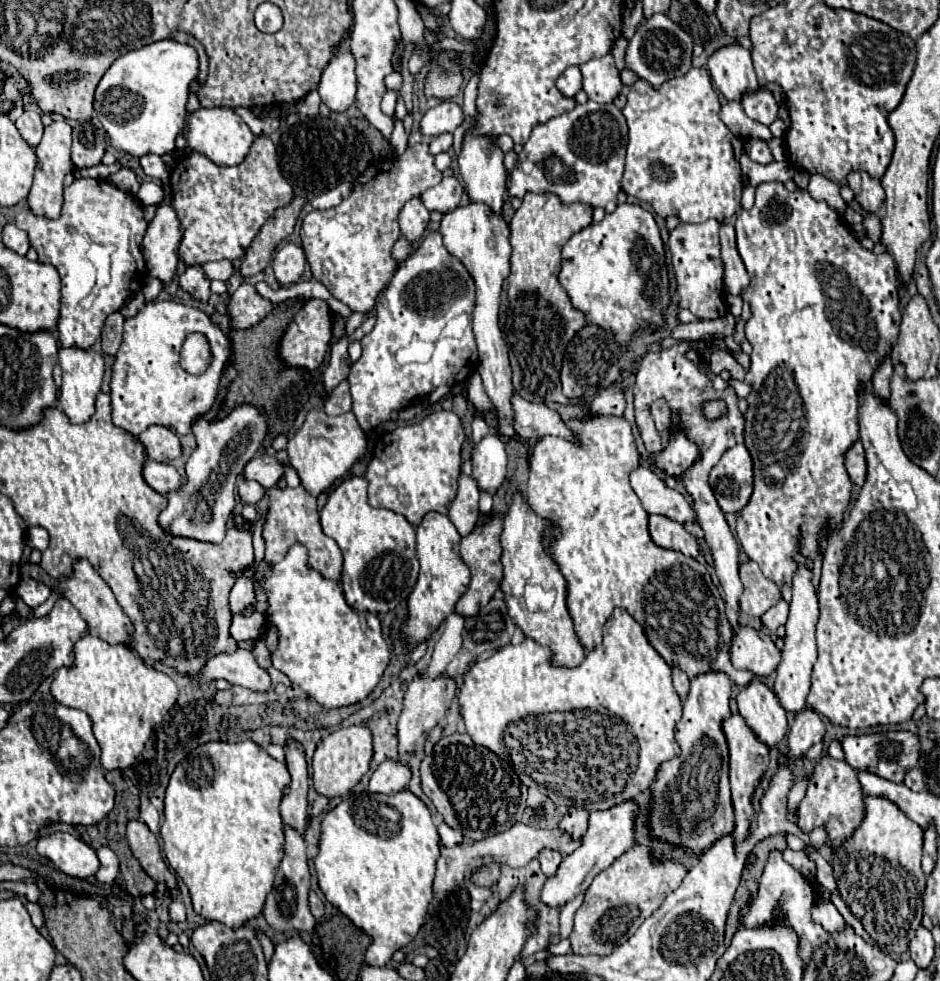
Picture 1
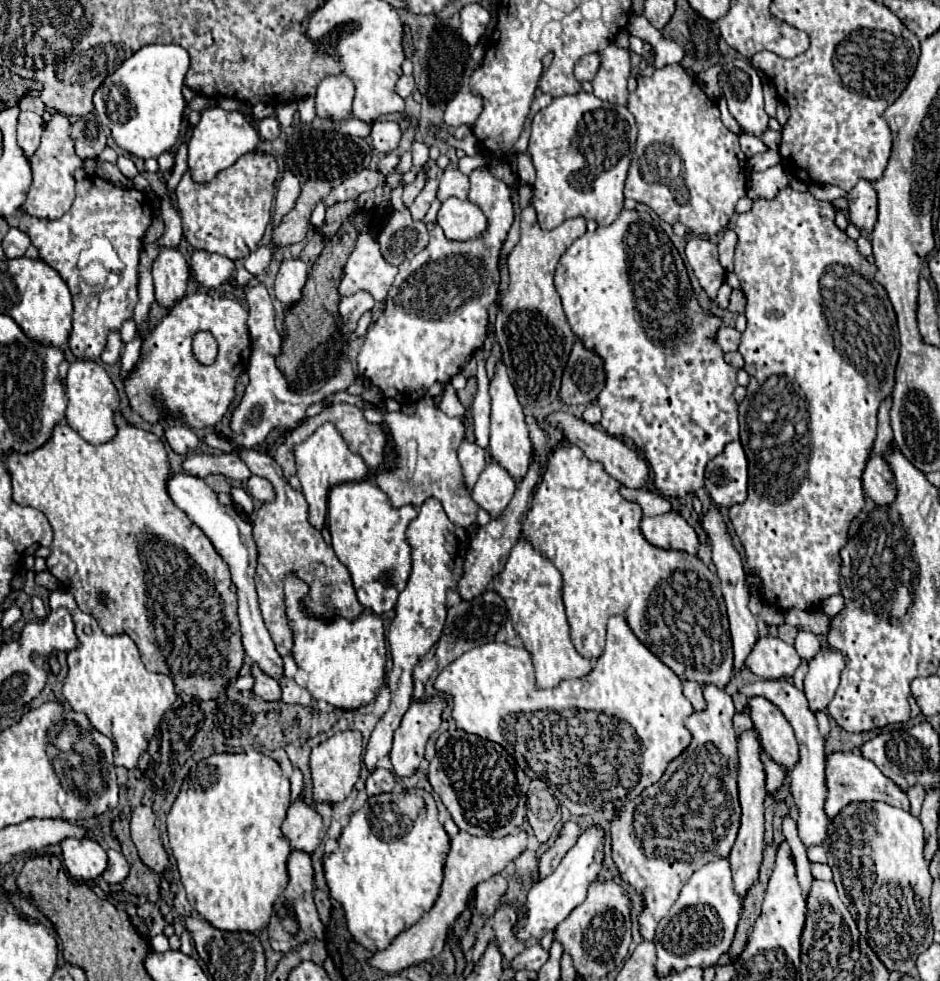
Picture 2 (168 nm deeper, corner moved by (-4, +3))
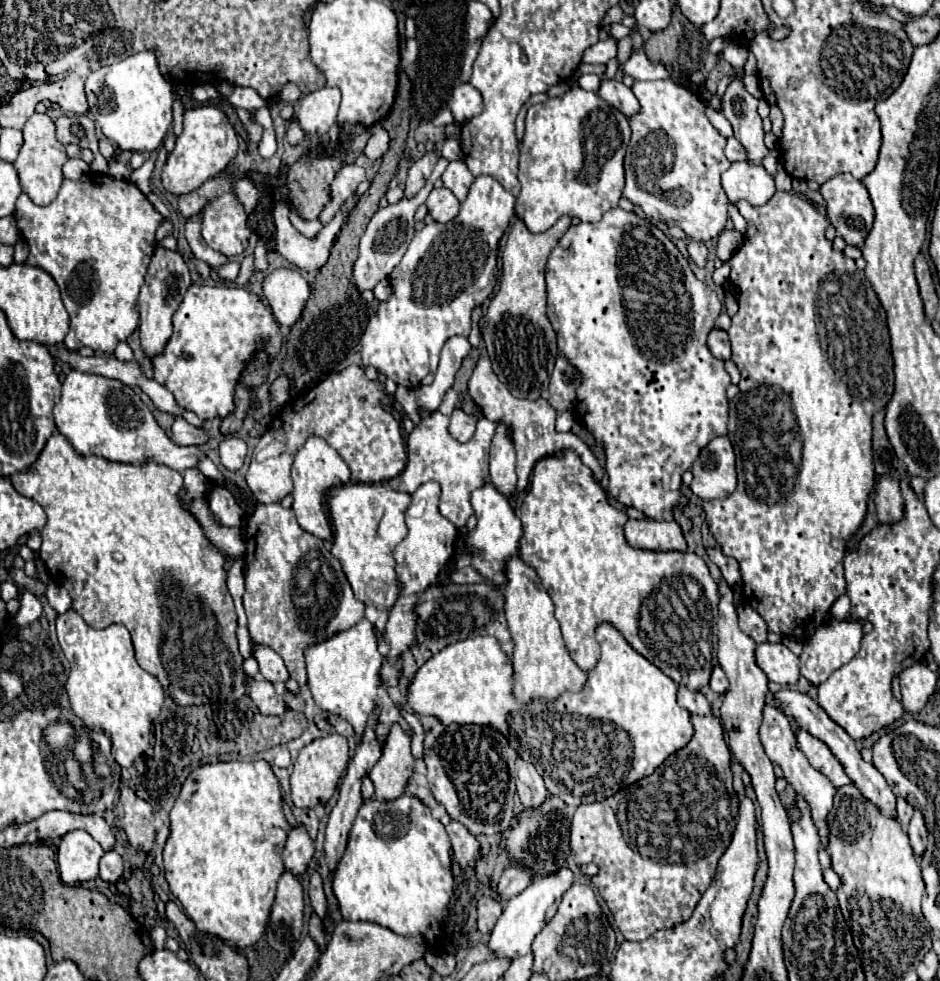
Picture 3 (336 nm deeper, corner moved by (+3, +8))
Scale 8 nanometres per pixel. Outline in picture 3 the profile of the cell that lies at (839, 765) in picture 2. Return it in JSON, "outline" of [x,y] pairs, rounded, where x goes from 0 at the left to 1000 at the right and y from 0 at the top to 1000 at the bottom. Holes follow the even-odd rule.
{"outline":[[[855,745],[847,747],[847,755],[849,755],[849,761],[853,764],[853,768],[860,772],[862,780],[866,784],[870,784],[872,788],[877,788],[877,792],[881,792],[889,804],[894,804],[898,800],[906,800],[906,796],[902,796],[902,790],[898,788],[898,782],[894,780],[894,776],[889,776],[889,772],[881,764],[881,759],[877,759],[874,755],[868,755],[868,751],[864,751],[862,747],[855,747]]]}

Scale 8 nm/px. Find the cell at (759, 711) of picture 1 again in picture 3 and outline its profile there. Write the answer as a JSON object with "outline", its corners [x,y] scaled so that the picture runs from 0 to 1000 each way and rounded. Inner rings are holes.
{"outline":[[[821,717],[813,719],[811,739],[809,739],[809,755],[811,755],[813,766],[815,766],[815,770],[819,772],[819,776],[821,776],[823,780],[830,780],[830,782],[832,782],[832,786],[834,786],[834,790],[836,790],[836,796],[838,796],[849,808],[853,808],[855,814],[862,819],[866,839],[868,839],[868,843],[870,843],[870,847],[872,847],[874,859],[879,861],[879,859],[881,859],[881,857],[879,857],[879,851],[881,851],[879,831],[881,831],[881,827],[885,825],[885,812],[887,812],[889,804],[887,804],[887,800],[885,800],[874,788],[870,788],[870,786],[860,778],[860,774],[855,772],[855,768],[851,768],[851,764],[847,764],[847,749],[845,749],[843,743],[840,743],[838,731],[836,731],[830,723],[826,723]]]}

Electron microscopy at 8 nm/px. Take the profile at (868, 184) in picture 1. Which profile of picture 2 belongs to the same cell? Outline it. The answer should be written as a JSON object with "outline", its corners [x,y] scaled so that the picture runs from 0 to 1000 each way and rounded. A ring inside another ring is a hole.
{"outline":[[[914,183],[907,194],[901,196],[903,206],[903,224],[914,234],[920,234],[922,239],[929,236],[929,230],[933,226],[933,198],[922,183]]]}

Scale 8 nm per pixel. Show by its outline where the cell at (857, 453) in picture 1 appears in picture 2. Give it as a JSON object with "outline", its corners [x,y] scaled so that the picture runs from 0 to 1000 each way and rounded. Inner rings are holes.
{"outline":[[[927,463],[922,477],[918,481],[918,499],[920,506],[924,506],[935,516],[948,514],[954,506],[954,497],[946,473],[931,463]]]}

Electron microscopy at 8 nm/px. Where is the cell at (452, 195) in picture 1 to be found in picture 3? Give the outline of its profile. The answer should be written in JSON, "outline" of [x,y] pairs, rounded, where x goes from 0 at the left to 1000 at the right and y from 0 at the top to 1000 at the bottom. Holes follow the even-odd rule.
{"outline":[[[479,164],[474,174],[470,176],[470,189],[479,193],[489,205],[496,203],[496,197],[504,185],[504,178],[498,174],[494,164]]]}

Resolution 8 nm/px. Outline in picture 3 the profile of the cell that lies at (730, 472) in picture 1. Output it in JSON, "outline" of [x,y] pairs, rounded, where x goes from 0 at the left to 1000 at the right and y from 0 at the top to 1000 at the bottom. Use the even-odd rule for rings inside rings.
{"outline":[[[774,445],[757,448],[736,474],[736,503],[749,511],[770,509],[783,498],[783,464]]]}

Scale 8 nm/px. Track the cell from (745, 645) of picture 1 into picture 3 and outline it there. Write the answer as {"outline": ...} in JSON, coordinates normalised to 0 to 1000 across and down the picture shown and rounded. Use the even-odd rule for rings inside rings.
{"outline":[[[809,655],[804,660],[804,676],[823,696],[847,698],[851,690],[849,670],[832,655]]]}

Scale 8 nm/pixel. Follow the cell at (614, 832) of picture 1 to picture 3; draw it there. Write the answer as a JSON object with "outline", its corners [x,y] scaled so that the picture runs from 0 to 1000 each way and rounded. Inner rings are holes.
{"outline":[[[600,882],[591,890],[570,894],[562,902],[562,906],[557,906],[557,910],[551,910],[549,914],[540,916],[523,953],[521,953],[521,959],[519,959],[519,965],[523,967],[523,971],[528,976],[543,976],[543,978],[551,978],[551,976],[564,971],[566,959],[570,957],[574,947],[579,947],[579,943],[591,933],[596,914],[609,904],[609,900],[611,900],[611,890]]]}

